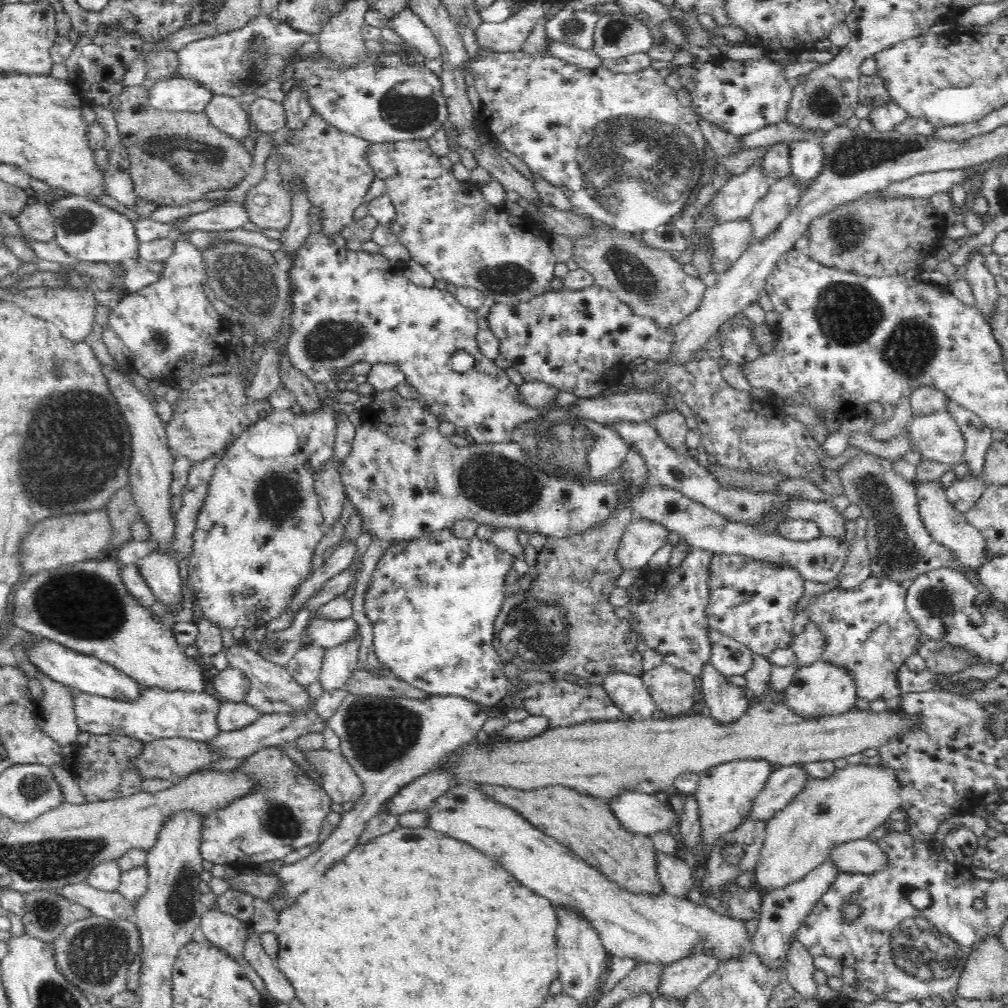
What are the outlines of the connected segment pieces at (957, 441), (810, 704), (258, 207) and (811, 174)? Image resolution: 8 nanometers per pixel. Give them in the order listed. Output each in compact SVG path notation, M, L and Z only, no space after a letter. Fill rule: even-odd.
M947 408L930 409L924 413L913 413L909 421L904 425L903 436L908 441L909 450L920 454L920 462L937 462L951 466L963 463L963 454L965 451L965 438L962 434L960 425L956 417Z
M818 660L810 666L804 666L796 671L792 684L784 691L781 701L800 718L817 720L818 718L834 717L846 714L855 709L854 702L855 686L851 682L851 676L839 668L828 666L825 662Z
M273 152L272 157L270 160L268 160L268 166L266 166L266 176L258 183L258 186L254 186L250 192L248 192L246 200L243 204L244 210L247 212L247 217L249 218L249 221L252 222L252 224L256 224L256 226L259 226L262 230L265 228L273 228L274 230L281 231L289 222L291 219L291 199L287 197L286 191L283 189L283 186L279 184L279 178L277 178L277 172L275 172L275 158L273 158Z
M817 139L790 140L787 145L787 160L793 178L804 182L812 181L819 173L822 159Z

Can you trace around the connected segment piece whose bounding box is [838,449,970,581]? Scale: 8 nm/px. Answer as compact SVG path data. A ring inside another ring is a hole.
M858 449L838 470L843 496L860 508L865 516L864 541L869 554L872 574L894 579L913 579L936 567L946 567L970 574L970 568L958 560L946 546L936 543L927 532L921 512L917 482L908 482L896 473L895 464L880 455Z

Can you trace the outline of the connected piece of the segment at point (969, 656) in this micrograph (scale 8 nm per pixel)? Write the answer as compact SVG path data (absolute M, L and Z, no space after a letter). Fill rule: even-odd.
M929 639L922 643L918 654L924 657L928 669L946 674L958 674L982 662L978 659L980 654L968 645L958 646L944 639Z

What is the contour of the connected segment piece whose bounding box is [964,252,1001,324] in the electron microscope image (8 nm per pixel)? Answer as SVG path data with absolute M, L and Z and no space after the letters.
M978 252L970 256L964 276L974 294L975 309L987 324L992 324L992 320L998 316L1001 295L994 276L984 268L982 257Z

